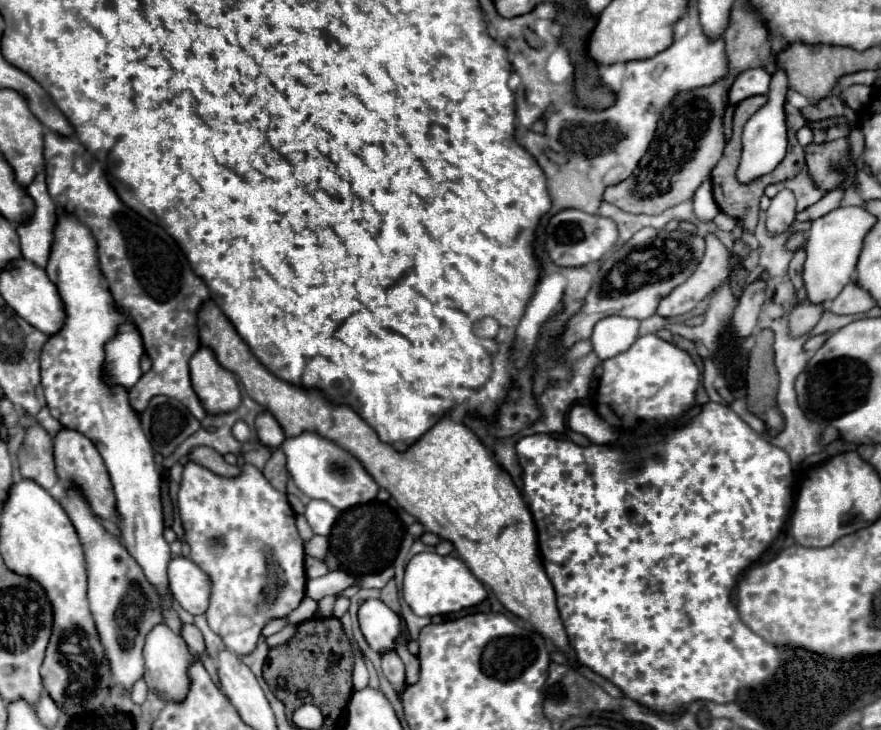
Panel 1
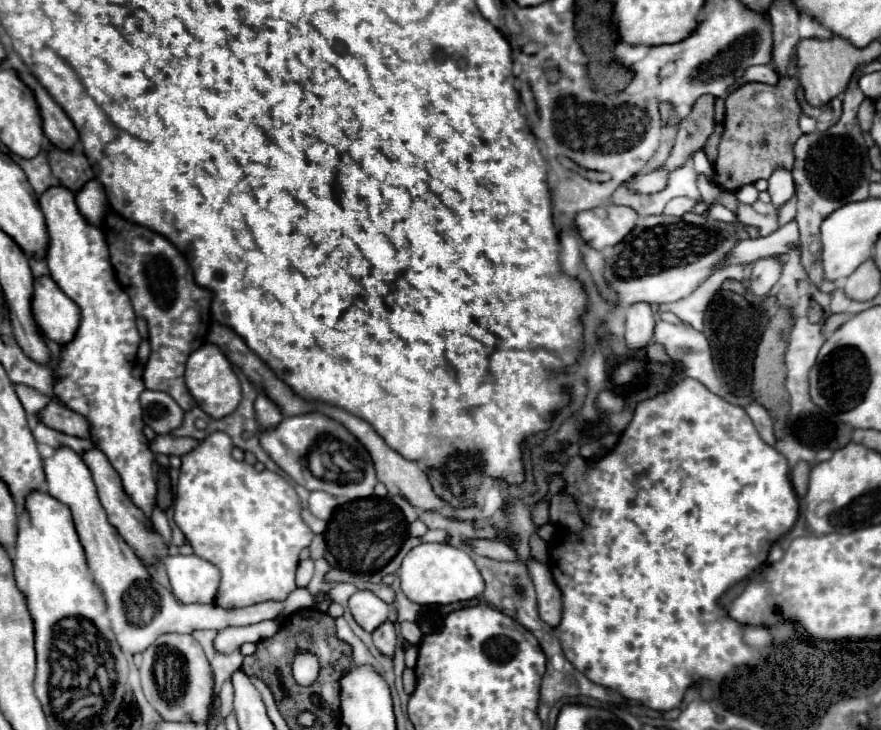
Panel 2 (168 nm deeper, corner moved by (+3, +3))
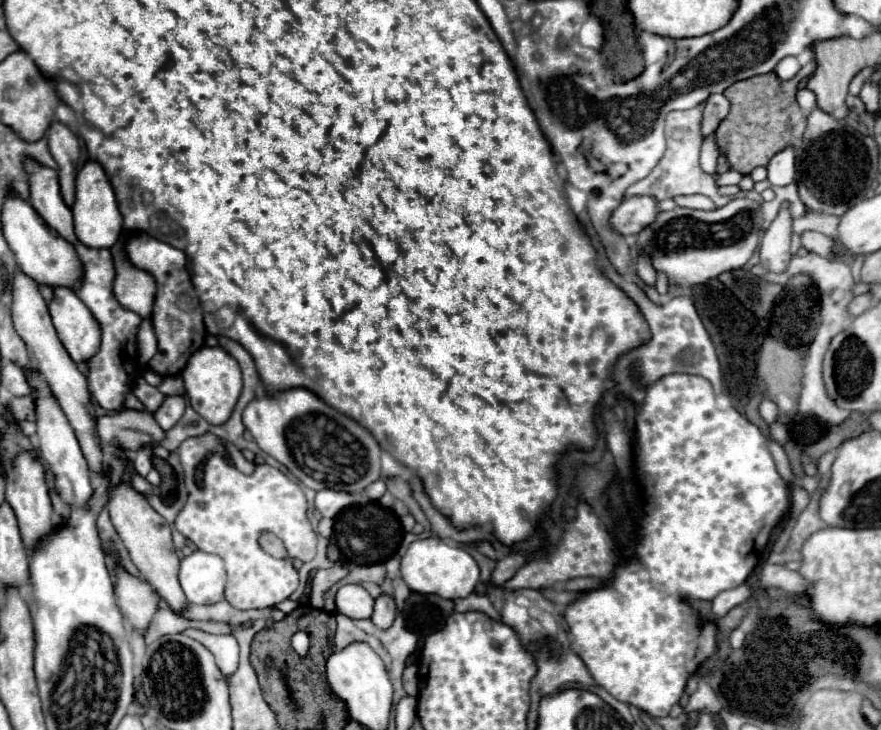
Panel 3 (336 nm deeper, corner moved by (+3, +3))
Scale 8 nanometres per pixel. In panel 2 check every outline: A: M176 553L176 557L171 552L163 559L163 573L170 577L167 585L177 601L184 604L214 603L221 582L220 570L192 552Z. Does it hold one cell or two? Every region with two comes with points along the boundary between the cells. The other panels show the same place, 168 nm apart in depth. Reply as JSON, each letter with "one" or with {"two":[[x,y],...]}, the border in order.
{"A":"one"}

